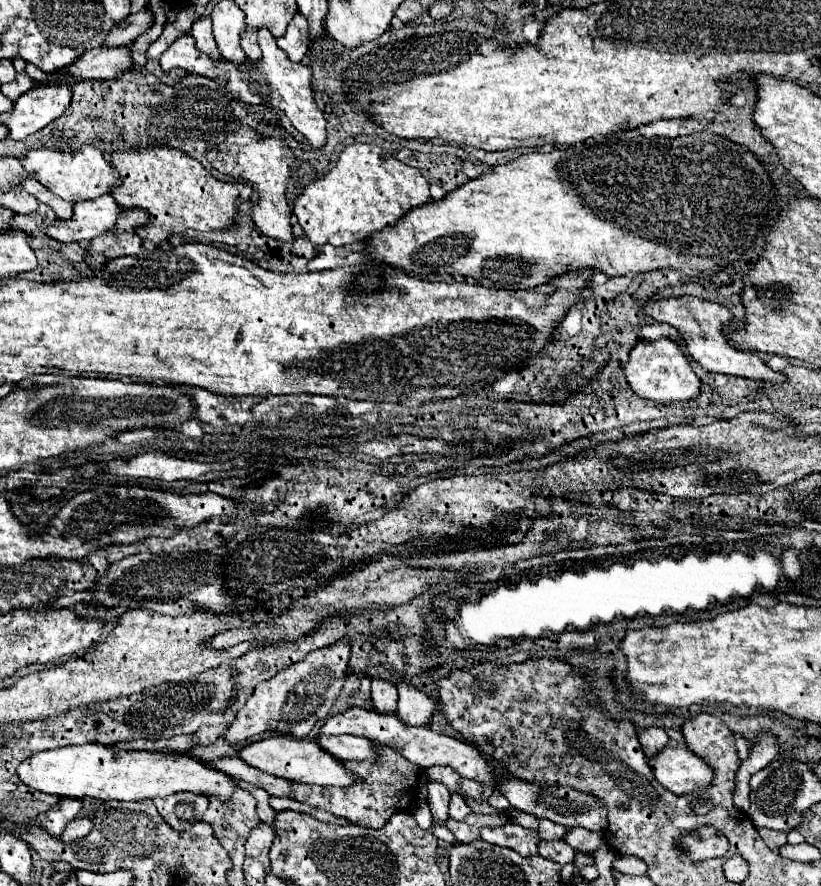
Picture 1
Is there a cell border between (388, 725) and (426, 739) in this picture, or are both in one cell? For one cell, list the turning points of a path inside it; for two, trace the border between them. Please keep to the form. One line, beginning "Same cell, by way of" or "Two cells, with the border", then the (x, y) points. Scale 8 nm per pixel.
Same cell, by way of (410, 734)

